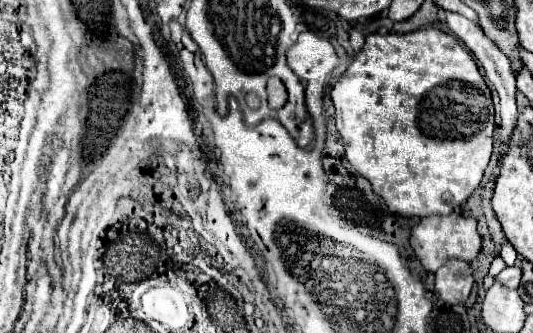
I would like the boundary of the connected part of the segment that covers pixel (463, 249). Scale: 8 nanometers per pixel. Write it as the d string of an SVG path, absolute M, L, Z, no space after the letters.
M454 212L448 214L448 216L432 214L432 216L422 218L412 228L410 246L414 248L414 252L420 258L422 266L430 272L436 272L438 266L442 266L448 258L460 258L460 260L472 262L478 256L480 248L482 248L482 238L476 230L476 220L474 218L466 218L466 216L460 216L460 214L456 216Z

